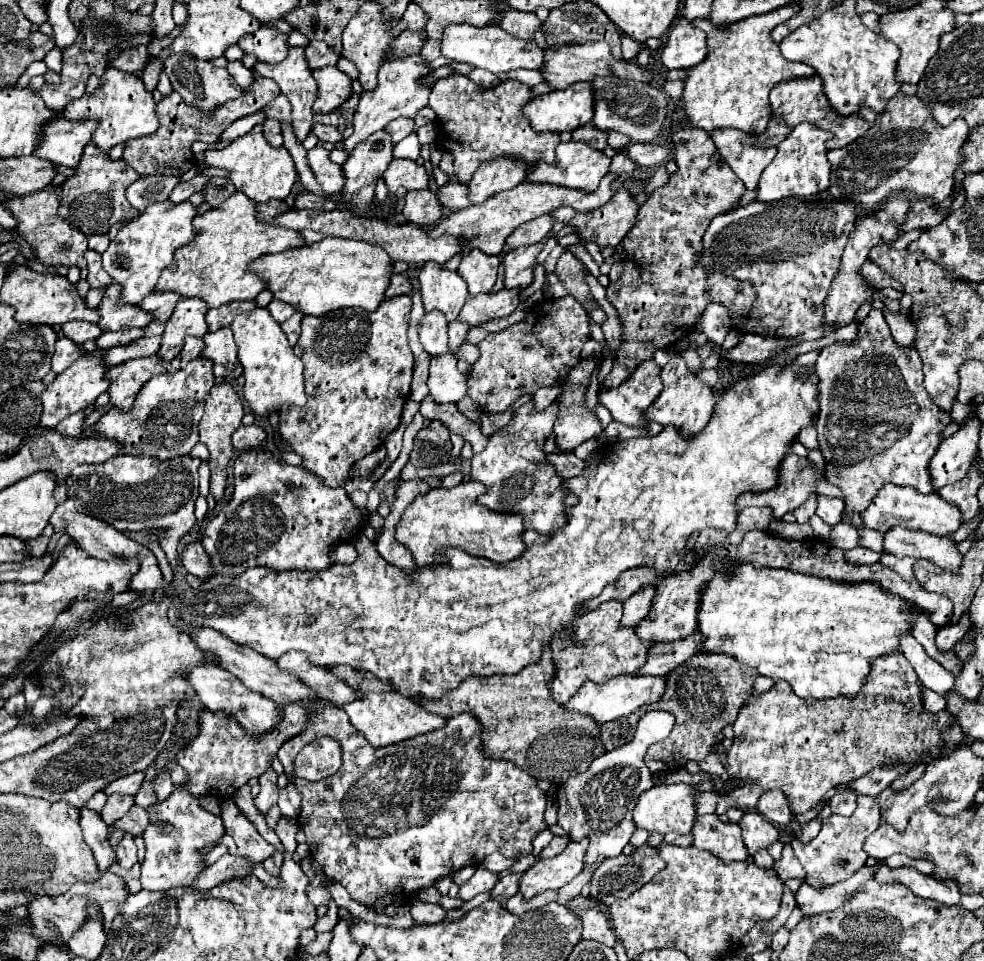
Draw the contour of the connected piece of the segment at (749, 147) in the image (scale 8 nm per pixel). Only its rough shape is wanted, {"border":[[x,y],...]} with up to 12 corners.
{"border":[[714,129],[718,153],[756,189],[776,149],[758,149],[738,129]]}

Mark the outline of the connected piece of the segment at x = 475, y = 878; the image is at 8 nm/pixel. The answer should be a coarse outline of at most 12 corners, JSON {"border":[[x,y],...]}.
{"border":[[478,867],[458,891],[458,899],[470,901],[486,893],[498,881],[496,873]]}

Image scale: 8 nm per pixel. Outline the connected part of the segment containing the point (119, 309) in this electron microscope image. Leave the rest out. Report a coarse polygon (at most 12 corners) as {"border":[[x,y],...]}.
{"border":[[112,283],[98,307],[102,331],[146,327],[152,315],[122,301]]}

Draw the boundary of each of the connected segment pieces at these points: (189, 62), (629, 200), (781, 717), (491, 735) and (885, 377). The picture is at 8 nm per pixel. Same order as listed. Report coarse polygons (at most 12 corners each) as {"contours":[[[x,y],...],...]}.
{"contours":[[[166,57],[164,73],[188,105],[212,111],[242,93],[212,63]],[[626,189],[602,207],[556,209],[556,221],[602,247],[618,247],[636,225],[638,203]],[[904,657],[864,693],[786,681],[734,723],[728,775],[806,813],[886,761],[954,751]],[[550,645],[514,675],[468,677],[426,711],[470,711],[486,757],[560,785],[604,753],[556,703]],[[880,309],[816,361],[826,481],[930,491],[950,413]]]}

